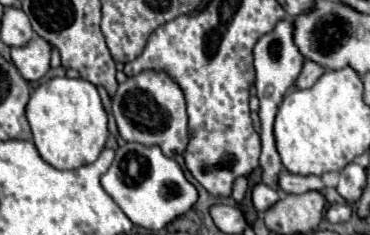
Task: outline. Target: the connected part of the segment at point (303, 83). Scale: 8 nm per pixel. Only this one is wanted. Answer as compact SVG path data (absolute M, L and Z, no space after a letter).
M306 61L304 67L302 67L302 73L300 73L298 81L296 81L296 87L298 87L298 89L308 89L308 87L312 87L322 75L324 75L324 67L318 67L318 63Z

